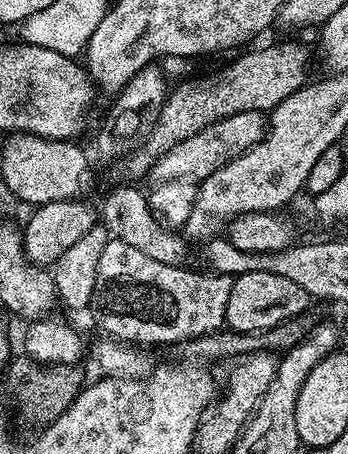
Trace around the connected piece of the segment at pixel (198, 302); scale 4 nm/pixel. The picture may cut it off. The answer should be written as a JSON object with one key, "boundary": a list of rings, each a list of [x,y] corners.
{"boundary":[[[109,239],[98,263],[91,312],[96,312],[97,323],[108,332],[105,334],[109,338],[137,347],[174,347],[223,330],[233,278],[226,273],[195,273],[188,268],[158,263],[158,259],[142,255],[130,243]]]}

